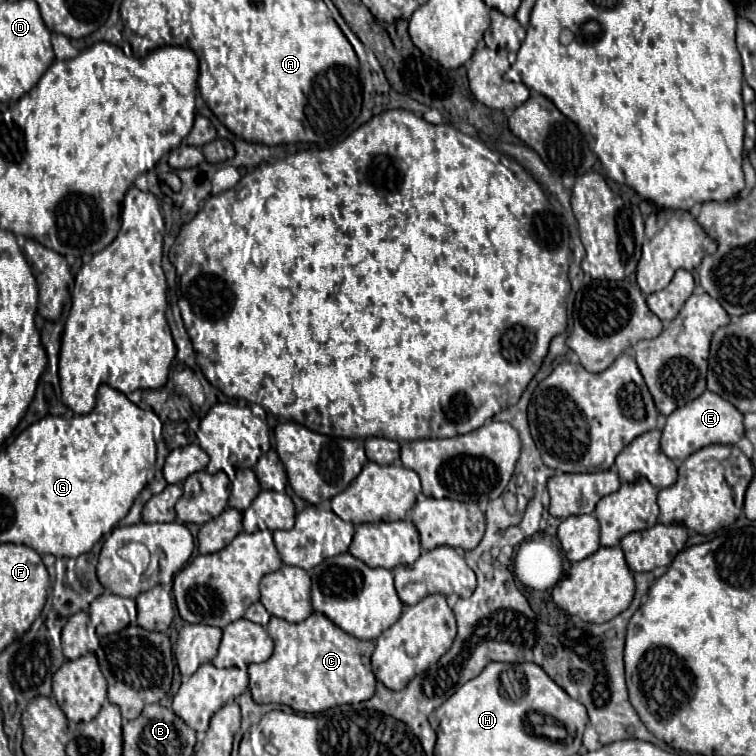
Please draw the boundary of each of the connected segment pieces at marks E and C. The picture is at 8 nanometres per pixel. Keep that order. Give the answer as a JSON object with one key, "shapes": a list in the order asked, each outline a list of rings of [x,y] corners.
{"shapes":[[[[705,391],[701,397],[693,399],[689,405],[675,409],[667,415],[665,427],[661,431],[661,449],[669,459],[687,459],[691,453],[713,445],[713,443],[737,443],[743,437],[743,413],[737,411],[729,401],[721,399],[717,393]]],[[[311,613],[301,623],[289,623],[279,617],[271,617],[269,635],[275,641],[273,655],[259,665],[249,665],[249,691],[255,703],[279,703],[289,705],[299,713],[321,713],[345,703],[361,703],[375,693],[375,675],[371,671],[371,653],[375,649],[373,641],[363,641],[347,635],[323,613]]]]}

